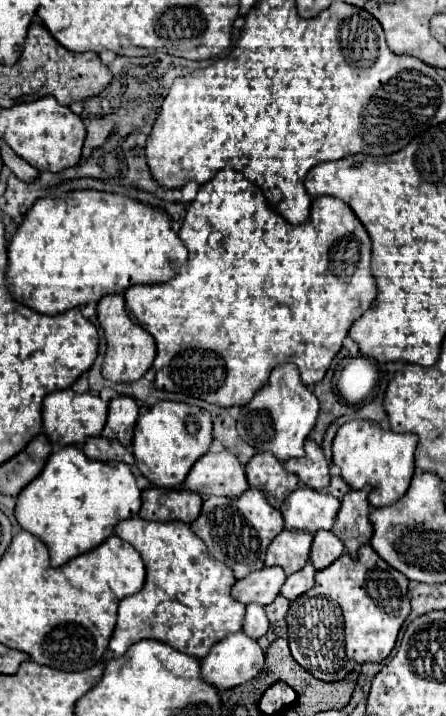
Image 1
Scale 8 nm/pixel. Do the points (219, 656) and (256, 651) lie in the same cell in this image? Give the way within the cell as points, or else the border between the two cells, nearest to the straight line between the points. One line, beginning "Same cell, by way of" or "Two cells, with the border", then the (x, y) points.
Same cell, by way of (237, 659)

